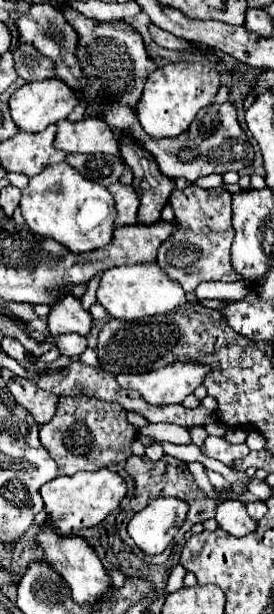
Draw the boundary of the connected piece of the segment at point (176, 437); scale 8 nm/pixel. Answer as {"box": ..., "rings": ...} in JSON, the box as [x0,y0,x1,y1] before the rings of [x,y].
{"box":[138,423,192,445],"rings":[[[148,423],[146,427],[138,429],[138,435],[150,437],[152,441],[158,441],[158,443],[164,443],[164,441],[178,443],[178,445],[192,443],[188,429],[174,423]]]}

